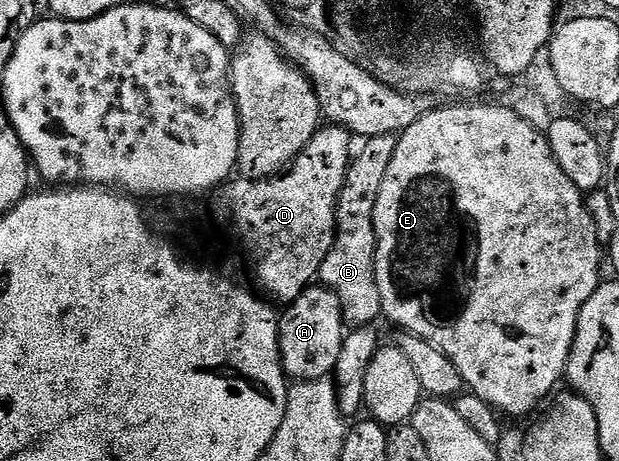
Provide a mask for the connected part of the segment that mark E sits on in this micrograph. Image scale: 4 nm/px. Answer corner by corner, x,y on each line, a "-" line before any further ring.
507,105
502,106
444,106
433,108
428,113
423,114
414,124
410,124
410,128
406,128
404,133
396,138
396,147
394,148
394,160
390,160
390,168
386,168
386,177
382,179
382,188
378,191
378,204
374,204
374,232
376,233
376,279
378,280
378,296
382,300
382,314
385,319
389,318
394,325
405,334
413,334
422,340
426,340
426,344
430,344
434,348
438,348
438,352
442,352
447,358
454,362
454,368
458,368
458,372
462,372
462,380
465,387
471,393
478,395
487,406
499,412
501,415
509,414
512,418
520,418
523,414
528,414
559,382
565,377
568,368
568,357
572,351
574,344
574,336
576,335
576,325
578,324
578,316
582,312
582,304
586,304
586,300
590,300
590,296
594,296
594,292
600,287
602,275
600,275
600,254
602,258
602,245
595,236
594,224
590,222
589,216
586,214
584,207
585,195
574,184
570,184
570,176
566,176
566,172
562,172
562,168
558,164
558,160
554,160
554,156
550,152
550,144
547,137
543,133
536,131
522,118
516,115

